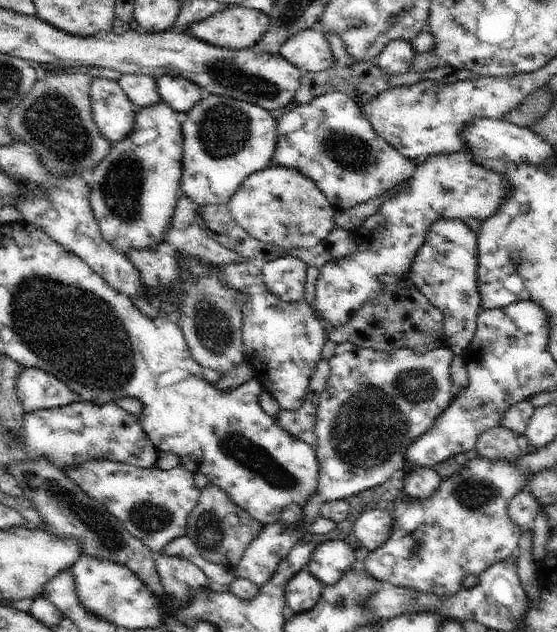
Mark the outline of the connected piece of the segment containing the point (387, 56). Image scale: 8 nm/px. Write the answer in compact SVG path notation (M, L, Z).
M395 40L375 58L374 63L384 74L404 74L412 69L415 55L410 42Z

